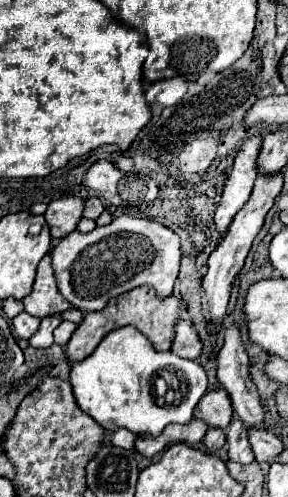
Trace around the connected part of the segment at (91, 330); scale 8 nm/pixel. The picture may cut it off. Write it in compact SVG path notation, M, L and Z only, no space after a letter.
M141 285L133 291L127 291L119 297L115 297L113 301L107 303L107 307L103 311L93 311L87 313L85 319L77 325L71 341L67 343L67 359L69 361L81 361L87 355L91 355L95 351L95 347L99 345L99 341L113 329L125 327L125 325L133 325L137 327L151 343L157 351L169 351L171 349L171 341L173 341L173 329L175 323L181 317L181 307L183 307L183 299L169 295L169 297L159 297L155 293L153 287L149 285Z

